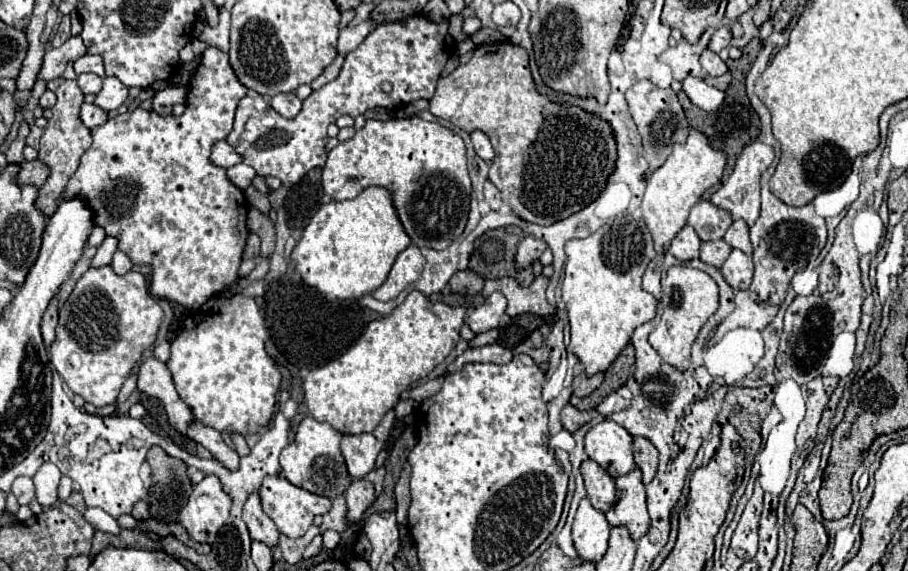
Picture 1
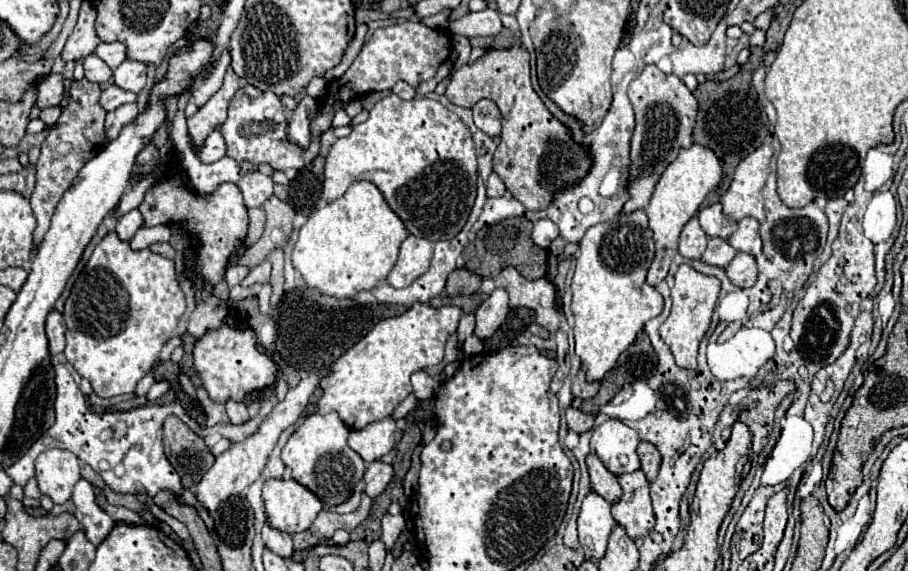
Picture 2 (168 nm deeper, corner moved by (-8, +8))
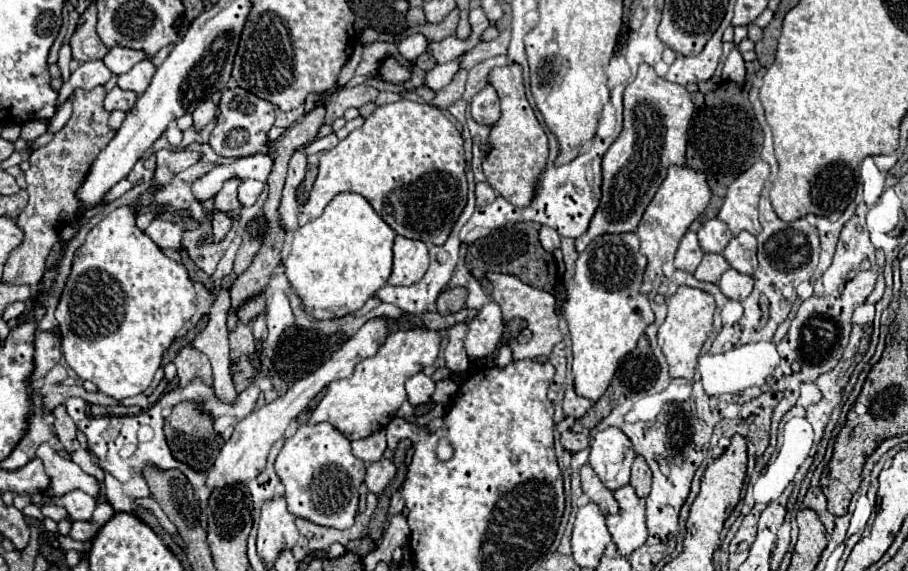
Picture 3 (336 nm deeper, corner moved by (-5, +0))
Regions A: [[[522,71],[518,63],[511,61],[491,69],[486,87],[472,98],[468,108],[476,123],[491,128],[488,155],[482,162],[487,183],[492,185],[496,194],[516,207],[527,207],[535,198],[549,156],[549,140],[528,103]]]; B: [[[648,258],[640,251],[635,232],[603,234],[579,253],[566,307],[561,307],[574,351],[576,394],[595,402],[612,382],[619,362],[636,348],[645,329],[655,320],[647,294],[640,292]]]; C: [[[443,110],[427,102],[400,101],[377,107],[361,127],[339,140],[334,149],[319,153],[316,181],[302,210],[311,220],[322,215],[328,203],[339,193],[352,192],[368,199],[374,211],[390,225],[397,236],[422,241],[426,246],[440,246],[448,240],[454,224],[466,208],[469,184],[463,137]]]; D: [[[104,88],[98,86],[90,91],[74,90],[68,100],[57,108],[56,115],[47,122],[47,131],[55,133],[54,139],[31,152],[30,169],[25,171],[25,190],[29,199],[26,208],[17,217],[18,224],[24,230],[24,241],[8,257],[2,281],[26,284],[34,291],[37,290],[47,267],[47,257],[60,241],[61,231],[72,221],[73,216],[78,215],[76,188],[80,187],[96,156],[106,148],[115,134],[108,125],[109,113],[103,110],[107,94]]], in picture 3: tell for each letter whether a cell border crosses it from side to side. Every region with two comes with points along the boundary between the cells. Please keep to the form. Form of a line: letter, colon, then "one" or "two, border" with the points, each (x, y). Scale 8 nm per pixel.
A: two, border (487, 84), (495, 90), (500, 108), (499, 117), (490, 127)
B: one
C: one
D: two, border (73, 94), (72, 112), (55, 133)

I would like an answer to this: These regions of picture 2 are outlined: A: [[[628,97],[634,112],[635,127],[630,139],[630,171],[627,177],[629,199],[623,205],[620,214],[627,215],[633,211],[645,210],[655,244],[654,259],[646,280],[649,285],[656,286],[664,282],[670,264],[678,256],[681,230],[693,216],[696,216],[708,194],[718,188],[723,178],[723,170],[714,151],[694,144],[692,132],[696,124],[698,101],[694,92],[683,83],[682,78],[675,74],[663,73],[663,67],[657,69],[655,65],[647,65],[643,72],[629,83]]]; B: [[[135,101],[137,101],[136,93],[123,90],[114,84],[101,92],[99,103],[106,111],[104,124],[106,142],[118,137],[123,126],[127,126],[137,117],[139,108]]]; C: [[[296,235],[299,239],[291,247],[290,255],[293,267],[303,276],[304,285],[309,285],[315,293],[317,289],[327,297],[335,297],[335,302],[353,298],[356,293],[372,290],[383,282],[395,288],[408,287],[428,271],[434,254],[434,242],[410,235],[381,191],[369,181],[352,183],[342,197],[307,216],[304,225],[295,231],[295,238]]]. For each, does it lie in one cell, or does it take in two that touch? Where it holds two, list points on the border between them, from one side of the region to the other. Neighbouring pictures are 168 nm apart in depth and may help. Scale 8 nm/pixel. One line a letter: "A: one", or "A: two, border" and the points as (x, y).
A: two, border (693, 144), (682, 147), (664, 169), (654, 185), (645, 209)
B: two, border (134, 103), (123, 103), (113, 110), (106, 112)
C: two, border (409, 235), (400, 243), (397, 258), (386, 276), (386, 281)

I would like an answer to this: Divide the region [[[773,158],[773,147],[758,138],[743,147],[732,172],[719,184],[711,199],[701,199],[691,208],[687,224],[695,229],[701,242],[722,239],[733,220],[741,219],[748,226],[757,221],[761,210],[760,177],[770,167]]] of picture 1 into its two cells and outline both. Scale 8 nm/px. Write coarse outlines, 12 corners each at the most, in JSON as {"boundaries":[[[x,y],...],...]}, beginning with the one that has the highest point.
{"boundaries":[[[743,147],[711,203],[748,226],[761,210],[760,177],[774,149]],[[701,199],[687,224],[701,242],[722,239],[733,218]]]}

